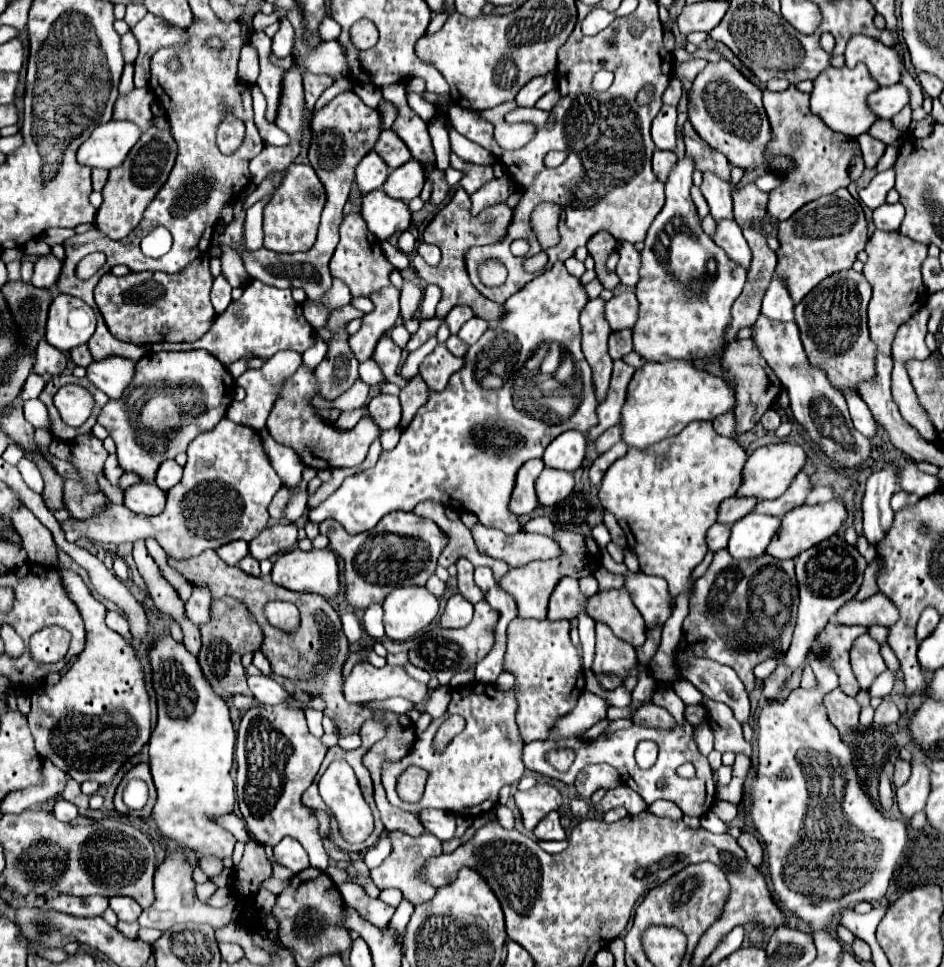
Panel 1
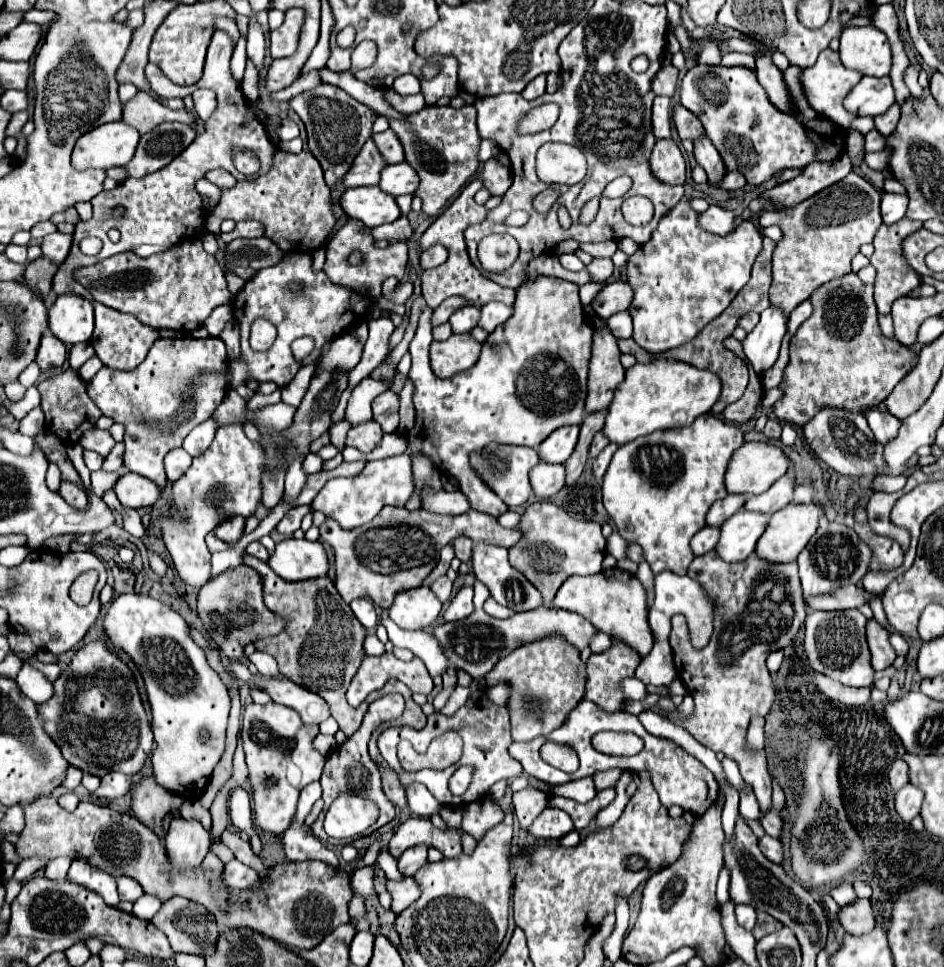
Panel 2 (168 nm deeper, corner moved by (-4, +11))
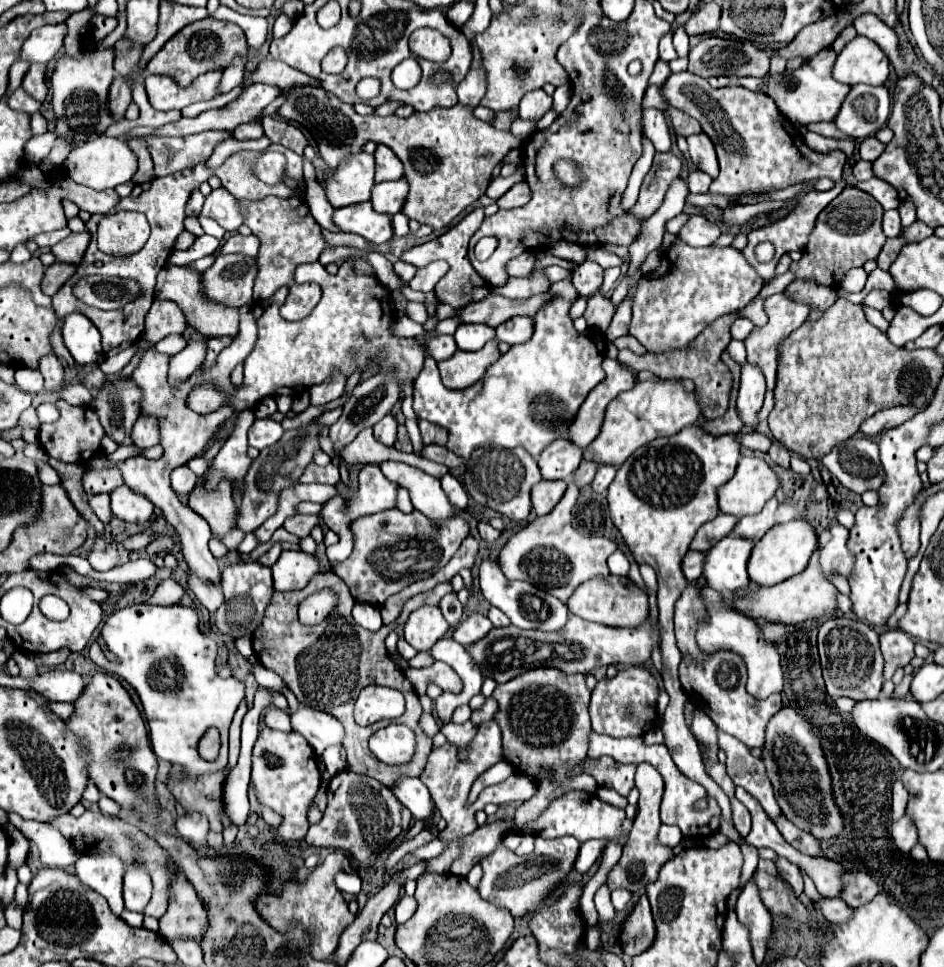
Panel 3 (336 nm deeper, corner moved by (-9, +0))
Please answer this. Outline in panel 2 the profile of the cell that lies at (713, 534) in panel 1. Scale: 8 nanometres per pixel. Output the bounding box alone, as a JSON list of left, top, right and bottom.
[690,527,720,555]

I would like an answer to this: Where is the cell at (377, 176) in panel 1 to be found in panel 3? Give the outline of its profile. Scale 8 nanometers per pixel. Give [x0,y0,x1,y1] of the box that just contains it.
[323,154,375,208]

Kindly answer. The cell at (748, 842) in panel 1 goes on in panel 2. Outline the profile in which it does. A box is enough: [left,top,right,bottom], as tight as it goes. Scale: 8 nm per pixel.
[758,835,784,863]

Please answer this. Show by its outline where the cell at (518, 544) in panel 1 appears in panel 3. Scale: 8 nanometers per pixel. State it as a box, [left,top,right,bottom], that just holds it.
[331,508,469,606]

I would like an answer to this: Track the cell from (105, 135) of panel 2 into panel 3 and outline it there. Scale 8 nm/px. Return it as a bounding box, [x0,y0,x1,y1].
[63,136,137,190]

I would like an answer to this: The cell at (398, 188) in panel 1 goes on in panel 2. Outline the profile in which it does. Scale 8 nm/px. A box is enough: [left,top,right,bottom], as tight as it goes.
[380,161,418,197]

